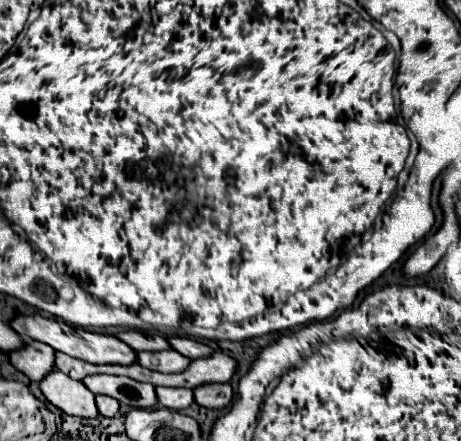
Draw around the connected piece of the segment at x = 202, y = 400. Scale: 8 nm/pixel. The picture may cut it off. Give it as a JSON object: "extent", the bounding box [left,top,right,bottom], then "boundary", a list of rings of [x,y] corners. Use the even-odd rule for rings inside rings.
{"extent":[194,384,234,410],"boundary":[[[206,384],[194,390],[196,404],[212,410],[222,410],[230,406],[232,398],[234,398],[234,392],[230,384]]]}

